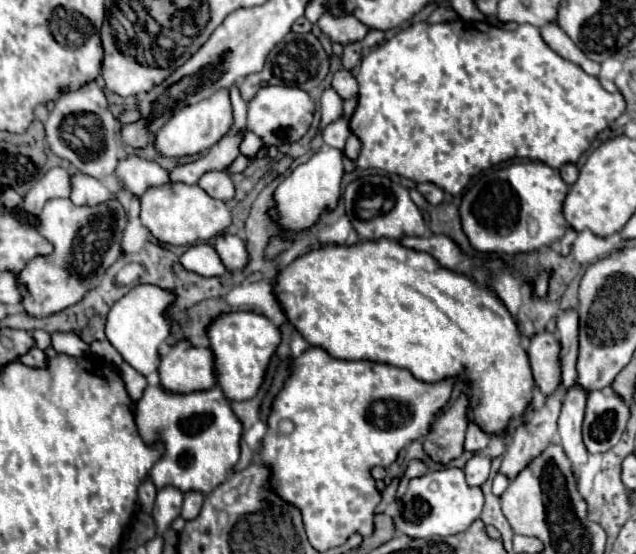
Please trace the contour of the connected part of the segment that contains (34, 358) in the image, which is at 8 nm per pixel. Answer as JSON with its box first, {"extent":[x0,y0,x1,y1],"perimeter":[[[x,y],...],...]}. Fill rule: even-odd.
{"extent":[20,347,46,367],"perimeter":[[[32,347],[26,355],[22,355],[20,359],[24,365],[30,365],[30,367],[42,367],[46,363],[46,355],[44,351],[40,351],[38,347]]]}

